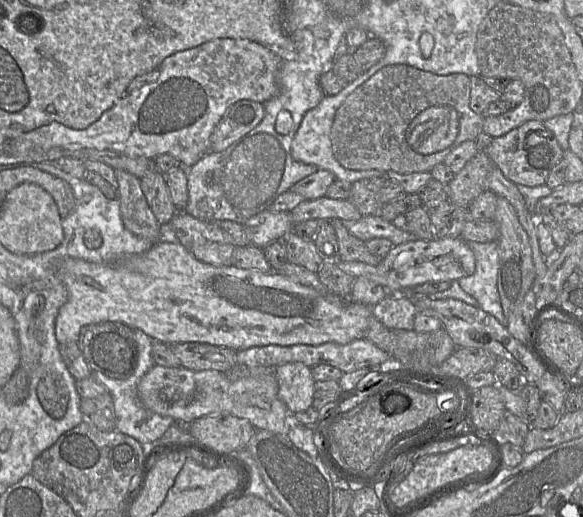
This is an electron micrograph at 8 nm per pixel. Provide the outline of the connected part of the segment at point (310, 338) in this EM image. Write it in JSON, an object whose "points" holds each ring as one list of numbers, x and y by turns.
{"points":[[168,232,150,249,135,255,122,258,115,264,99,264,83,259,66,258,58,266,58,276,68,292,67,301,60,307,55,320,55,337,59,344,77,343,82,327,102,322,120,322,132,329,140,329,145,334,165,344,199,342,226,347,234,351,246,350,253,347,280,345,292,346,298,344,318,346,328,342,345,345,353,340,366,338,366,331,373,315,373,306,357,302,347,302,337,295,321,295,315,289,302,285,275,271,262,273,259,270,242,269,234,265,213,266,196,259,181,243,172,239]]}

